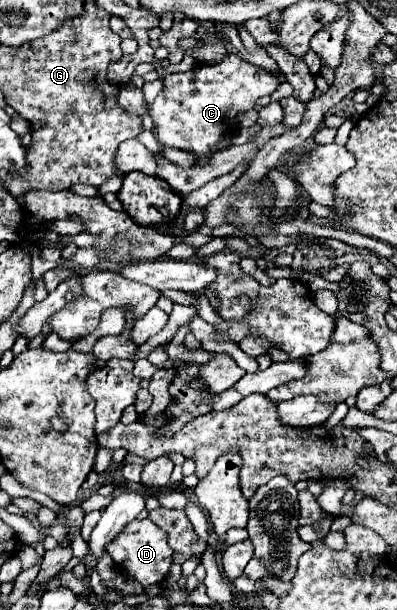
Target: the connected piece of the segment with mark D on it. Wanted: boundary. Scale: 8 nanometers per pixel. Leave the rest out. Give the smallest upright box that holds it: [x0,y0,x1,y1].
[106,519,172,585]

